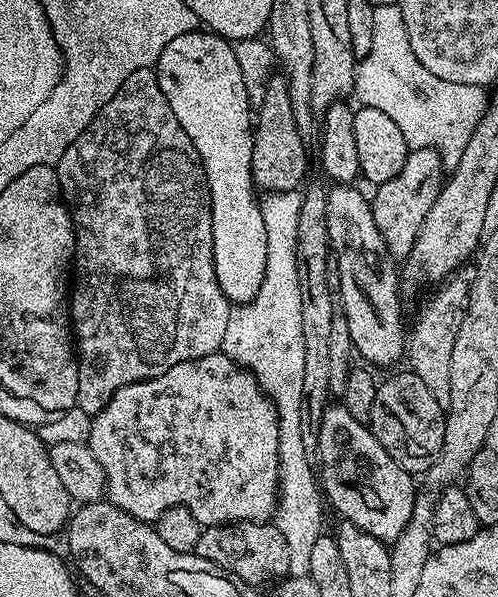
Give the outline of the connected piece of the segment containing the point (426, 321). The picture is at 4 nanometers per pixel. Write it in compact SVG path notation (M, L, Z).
M460 275L443 282L435 290L437 293L425 303L416 326L413 329L411 326L406 337L407 368L420 376L432 394L441 399L450 395L450 355L454 352L454 339L464 318L464 308L468 306L469 288L469 282L463 281Z

